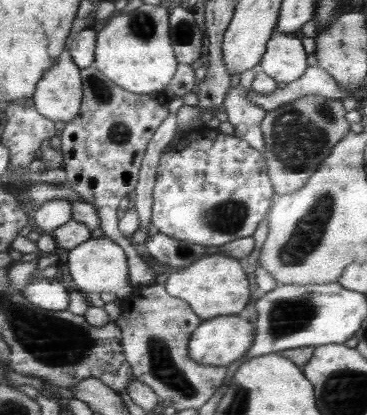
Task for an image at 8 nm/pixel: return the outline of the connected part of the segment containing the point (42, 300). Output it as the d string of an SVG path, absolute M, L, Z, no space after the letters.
M59 277L39 278L33 284L29 284L24 293L33 304L51 313L67 310L71 306L71 291Z

